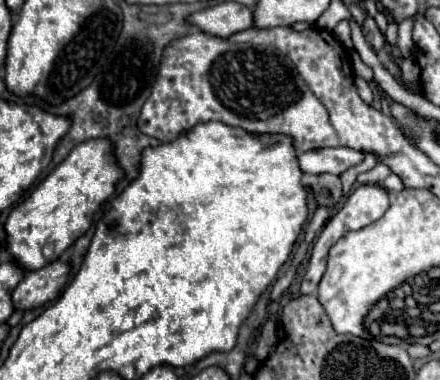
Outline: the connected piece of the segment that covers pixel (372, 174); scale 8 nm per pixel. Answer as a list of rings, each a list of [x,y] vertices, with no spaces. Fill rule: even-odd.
[[[378,162],[372,170],[360,174],[360,176],[358,176],[358,182],[360,182],[360,184],[370,184],[370,182],[372,182],[372,184],[382,184],[390,174],[392,174],[390,166]]]

